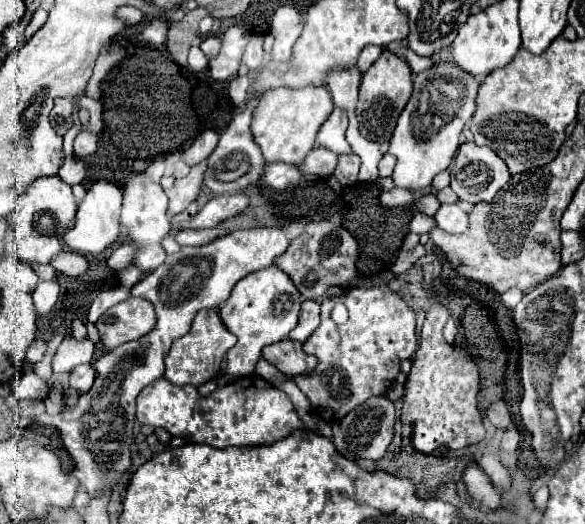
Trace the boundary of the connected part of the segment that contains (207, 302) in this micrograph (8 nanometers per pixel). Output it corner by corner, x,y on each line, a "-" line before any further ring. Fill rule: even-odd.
255,227
247,231
231,231
213,243
201,247
177,247
177,251
167,253
161,267
147,273
141,281
131,287
131,295
143,297
153,303
157,313
157,325
141,339
129,341
105,353
95,363
95,383
79,397
75,407
65,409
57,417
49,417
49,425
59,433
65,431
63,447
71,455
75,469
73,475
79,479
81,487
89,497
113,491
121,475
131,465
131,445
135,439
135,397
143,387
163,377
163,359
175,339
183,337
193,317
199,309
221,307
231,289
245,275
271,267
275,257
279,257
289,245
283,229
279,227
-
75,419
79,419
79,431

